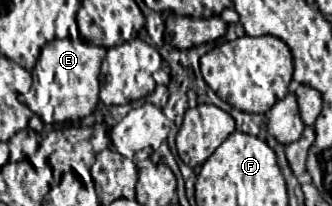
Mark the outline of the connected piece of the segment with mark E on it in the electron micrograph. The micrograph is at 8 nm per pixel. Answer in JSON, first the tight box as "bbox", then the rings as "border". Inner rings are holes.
{"bbox":[19,38,106,124],"border":[[[64,38],[52,40],[42,48],[42,54],[31,71],[31,89],[19,96],[19,100],[26,104],[30,110],[38,115],[45,124],[78,121],[92,114],[92,110],[98,104],[98,74],[100,64],[106,56],[106,48],[94,46],[83,39]],[[50,88],[58,88],[58,94],[54,96],[54,106],[50,104]]]}

